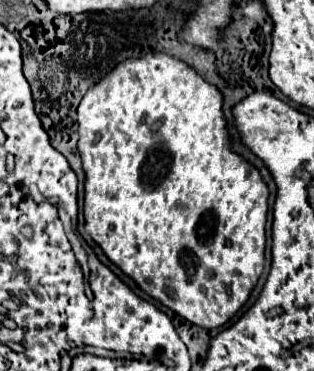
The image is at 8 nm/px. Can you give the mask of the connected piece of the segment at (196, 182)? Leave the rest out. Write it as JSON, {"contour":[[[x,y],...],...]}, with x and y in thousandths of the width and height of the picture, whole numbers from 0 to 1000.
{"contour":[[[462,143],[455,154],[398,159],[360,191],[334,202],[315,224],[283,235],[245,288],[245,332],[252,332],[252,418],[271,461],[271,617],[296,639],[303,655],[334,677],[334,687],[379,714],[424,757],[487,806],[513,811],[525,827],[551,833],[583,860],[615,876],[678,887],[723,871],[768,822],[793,806],[799,779],[812,774],[831,730],[838,730],[838,682],[844,682],[844,601],[857,563],[857,504],[838,488],[825,456],[799,456],[793,434],[755,418],[736,402],[736,358],[723,348],[723,321],[710,305],[717,261],[710,251],[653,208],[640,208],[608,175],[557,159],[532,143]]]}

